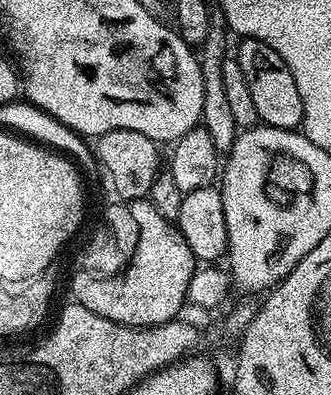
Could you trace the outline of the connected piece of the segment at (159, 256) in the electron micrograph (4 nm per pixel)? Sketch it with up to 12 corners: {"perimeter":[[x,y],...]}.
{"perimeter":[[150,199],[123,281],[70,278],[81,307],[129,327],[169,323],[197,262]]}

